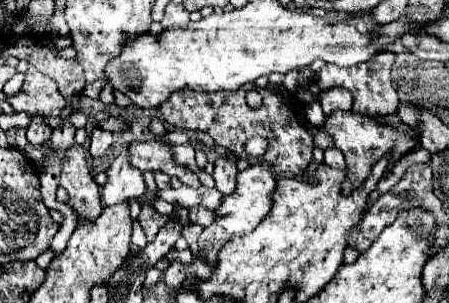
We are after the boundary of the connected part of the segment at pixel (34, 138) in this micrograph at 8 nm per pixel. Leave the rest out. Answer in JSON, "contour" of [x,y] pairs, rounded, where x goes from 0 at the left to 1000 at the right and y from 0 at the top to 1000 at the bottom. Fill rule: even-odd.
{"contour":[[[73,386],[69,413],[60,419],[60,465],[65,465],[69,479],[87,485],[87,479],[96,479],[100,465],[109,465],[114,432],[118,432],[118,426],[105,419],[100,386]]]}

